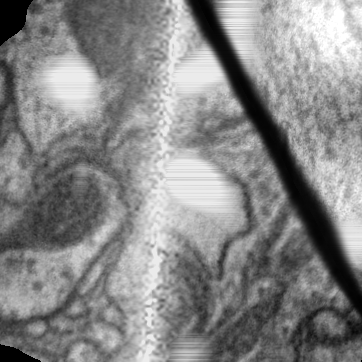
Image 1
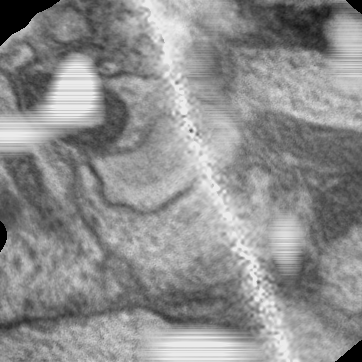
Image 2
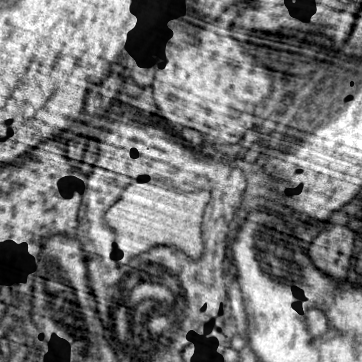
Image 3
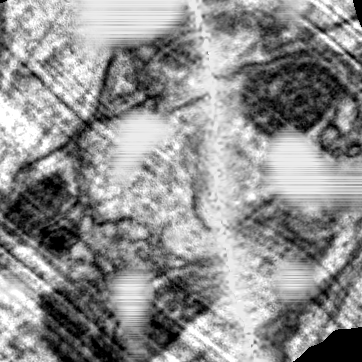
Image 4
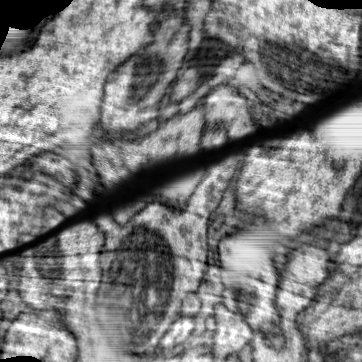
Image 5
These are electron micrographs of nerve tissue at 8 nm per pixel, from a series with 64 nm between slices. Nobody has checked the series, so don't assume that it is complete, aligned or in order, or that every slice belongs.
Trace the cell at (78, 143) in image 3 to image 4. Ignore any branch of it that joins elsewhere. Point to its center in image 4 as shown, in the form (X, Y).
(122, 79)

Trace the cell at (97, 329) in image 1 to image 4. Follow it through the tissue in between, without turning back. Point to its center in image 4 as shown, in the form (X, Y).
(344, 118)

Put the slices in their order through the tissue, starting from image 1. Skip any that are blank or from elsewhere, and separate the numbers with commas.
1, 3, 2, 5, 4

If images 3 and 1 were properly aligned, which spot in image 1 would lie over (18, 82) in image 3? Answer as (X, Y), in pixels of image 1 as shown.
(346, 157)

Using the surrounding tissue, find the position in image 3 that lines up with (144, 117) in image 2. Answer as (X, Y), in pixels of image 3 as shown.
(187, 263)

